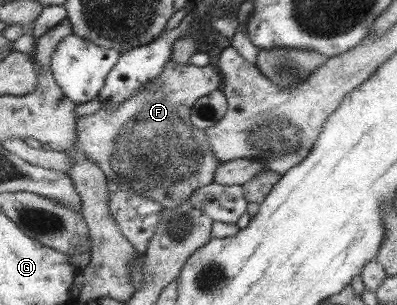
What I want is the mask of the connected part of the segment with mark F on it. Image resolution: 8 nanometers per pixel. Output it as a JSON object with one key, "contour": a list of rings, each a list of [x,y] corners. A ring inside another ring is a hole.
{"contour":[[[172,58],[168,62],[164,74],[142,86],[136,96],[128,99],[115,111],[100,111],[79,119],[78,145],[76,148],[88,154],[92,160],[104,168],[106,176],[111,178],[123,190],[138,192],[143,196],[158,200],[166,208],[180,207],[184,201],[192,198],[196,209],[212,215],[215,221],[237,224],[248,211],[250,200],[247,198],[243,185],[222,185],[216,183],[216,172],[224,164],[212,151],[212,143],[206,129],[200,129],[192,121],[192,113],[196,103],[203,97],[224,88],[222,70],[208,64],[199,67],[194,64],[182,64]]]}

